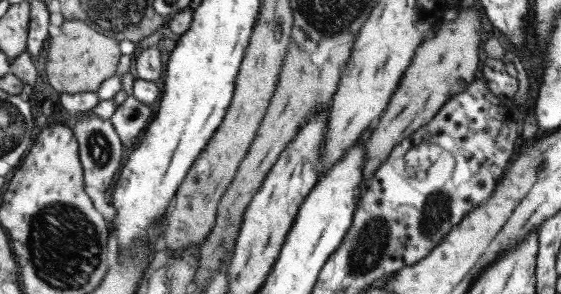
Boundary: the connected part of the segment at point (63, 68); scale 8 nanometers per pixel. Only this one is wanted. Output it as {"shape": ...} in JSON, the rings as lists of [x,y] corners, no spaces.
{"shape":[[[64,21],[60,32],[48,40],[44,68],[47,81],[58,94],[96,93],[102,81],[115,74],[121,56],[118,44],[81,21]]]}

